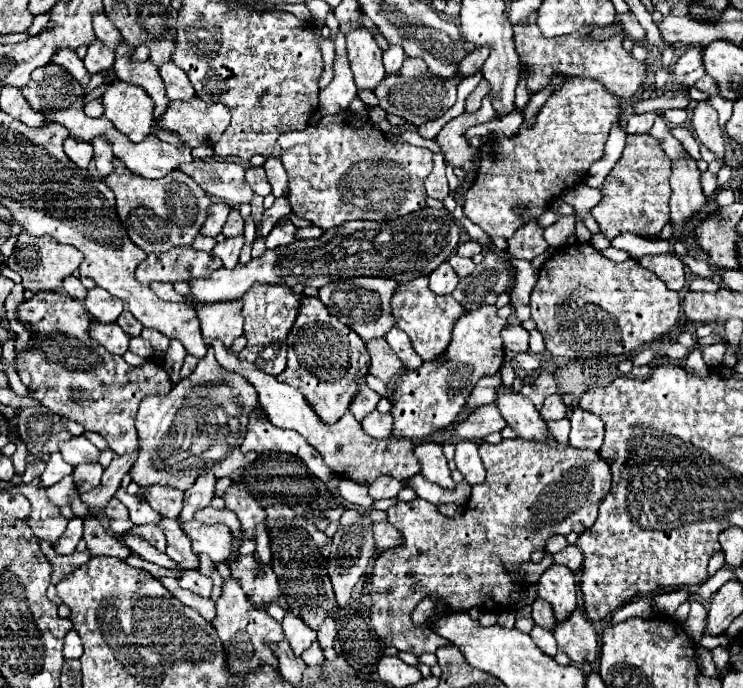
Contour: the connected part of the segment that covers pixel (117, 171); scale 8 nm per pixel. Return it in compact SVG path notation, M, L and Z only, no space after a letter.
M114 157L114 171L104 177L104 183L116 195L116 211L124 223L132 243L140 245L146 253L170 251L172 247L192 245L198 229L204 225L210 197L188 179L182 171L174 171L164 179L144 179L132 173L118 157Z

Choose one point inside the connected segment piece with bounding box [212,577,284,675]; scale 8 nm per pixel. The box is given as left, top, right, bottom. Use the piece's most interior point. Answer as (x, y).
(248, 632)

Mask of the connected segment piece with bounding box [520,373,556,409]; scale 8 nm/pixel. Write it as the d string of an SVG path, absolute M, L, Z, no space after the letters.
M542 373L534 383L530 385L524 385L522 391L520 391L524 397L530 397L534 407L540 409L544 399L548 395L554 395L556 393L556 381L554 381L554 375L552 373Z

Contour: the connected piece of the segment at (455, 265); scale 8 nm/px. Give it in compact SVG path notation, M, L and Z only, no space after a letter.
M452 255L448 261L450 261L450 265L452 265L452 269L456 271L458 277L468 277L468 275L474 271L474 261L472 261L472 259Z

